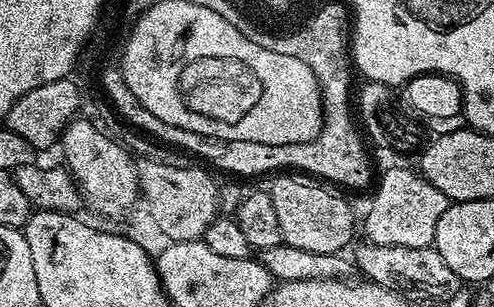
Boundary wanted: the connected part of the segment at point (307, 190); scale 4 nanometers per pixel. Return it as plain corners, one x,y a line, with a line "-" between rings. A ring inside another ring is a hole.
277,175
272,178
272,181
273,186
268,186
267,192
271,203
275,203
275,219
279,219
282,242
302,251
340,254
344,250
344,245
348,246
354,240
352,239
353,209
339,194
332,193
337,191
330,188
328,184
317,179
305,180
297,175

